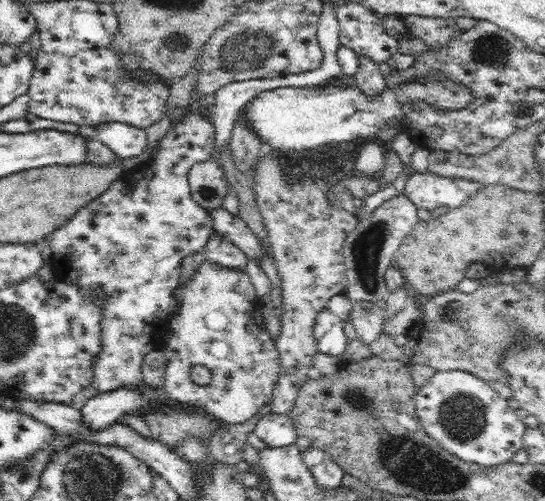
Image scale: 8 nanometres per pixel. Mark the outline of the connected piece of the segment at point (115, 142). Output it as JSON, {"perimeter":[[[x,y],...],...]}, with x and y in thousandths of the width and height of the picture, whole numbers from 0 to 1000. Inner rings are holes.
{"perimeter":[[[198,244],[176,251],[176,271],[222,321],[253,311],[268,299],[268,259],[224,244]]]}

